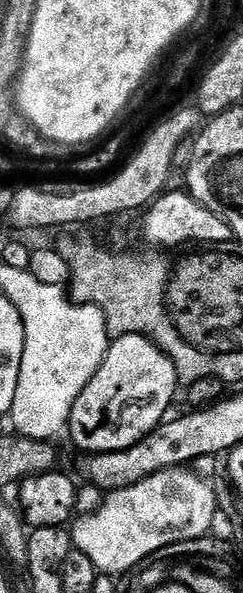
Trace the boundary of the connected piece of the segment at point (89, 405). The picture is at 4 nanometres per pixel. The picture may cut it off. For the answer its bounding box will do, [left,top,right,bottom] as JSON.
[67,334,179,454]

